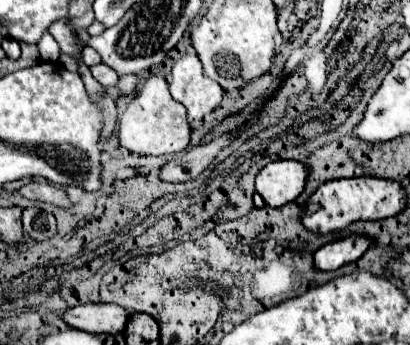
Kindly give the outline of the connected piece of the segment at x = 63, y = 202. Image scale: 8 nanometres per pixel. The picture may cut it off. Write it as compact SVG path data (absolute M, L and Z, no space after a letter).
M30 182L26 186L20 188L20 194L28 200L34 200L34 202L48 202L52 206L58 206L58 208L72 208L72 202L70 202L70 196L56 188L56 186L50 186L48 182Z

